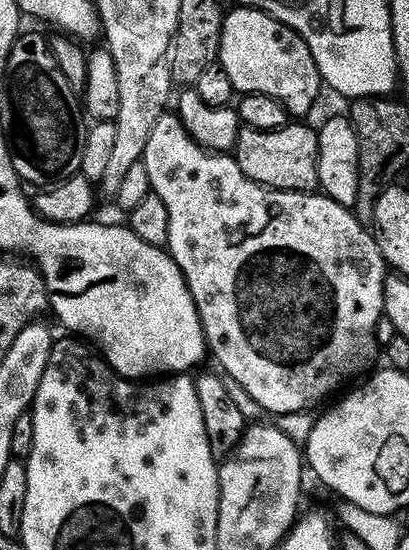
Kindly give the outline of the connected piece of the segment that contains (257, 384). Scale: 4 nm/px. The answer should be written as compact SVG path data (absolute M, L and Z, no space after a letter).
M166 110L154 122L154 130L150 130L150 138L146 138L146 150L142 163L146 166L146 174L150 174L151 195L162 198L166 210L170 213L170 238L166 251L173 262L180 267L184 281L196 299L196 308L200 311L200 319L204 321L204 335L210 356L221 364L223 375L229 380L238 382L250 398L265 413L272 412L276 416L300 414L312 410L315 404L320 404L331 392L336 392L347 380L355 376L363 377L373 367L376 360L376 327L384 316L382 302L382 286L386 275L384 255L380 253L379 239L357 218L352 208L334 202L334 198L325 196L323 192L291 192L266 188L264 185L248 180L246 174L238 166L235 155L214 152L203 148L188 133L184 123L175 111Z

